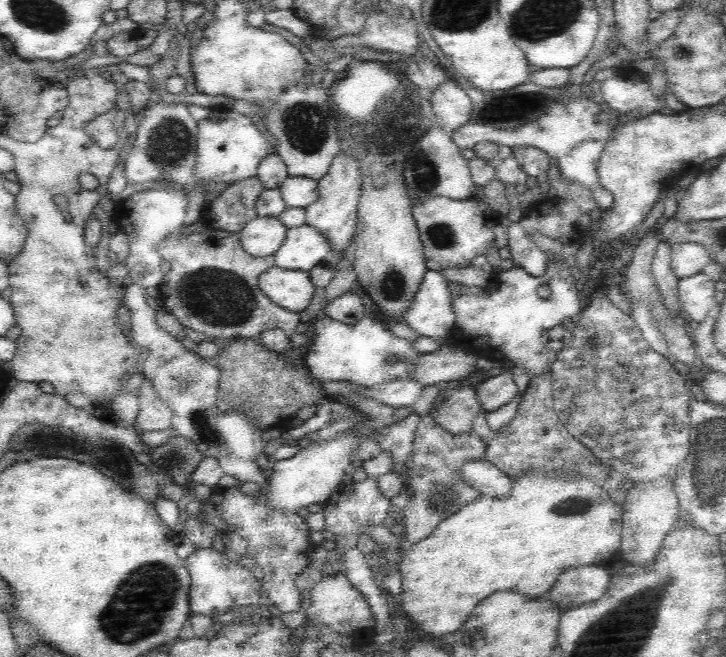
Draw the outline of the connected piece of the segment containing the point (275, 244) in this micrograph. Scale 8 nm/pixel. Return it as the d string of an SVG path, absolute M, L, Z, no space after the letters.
M256 217L240 230L240 244L253 257L267 257L282 246L288 229L278 217Z

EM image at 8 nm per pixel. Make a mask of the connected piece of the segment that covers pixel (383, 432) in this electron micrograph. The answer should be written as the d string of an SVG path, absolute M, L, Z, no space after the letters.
M410 414L404 420L399 420L390 426L375 430L378 433L378 442L382 450L392 455L394 462L403 462L412 451L412 440L420 422L418 414Z

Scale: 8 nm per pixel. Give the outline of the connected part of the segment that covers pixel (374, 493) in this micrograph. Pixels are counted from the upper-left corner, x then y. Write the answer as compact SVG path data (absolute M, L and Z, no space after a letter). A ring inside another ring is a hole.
M366 477L362 482L353 482L352 479L350 482L344 483L340 480L338 489L334 490L322 505L326 520L325 530L338 537L357 535L357 531L361 527L383 525L390 506L390 499L380 492L376 477Z

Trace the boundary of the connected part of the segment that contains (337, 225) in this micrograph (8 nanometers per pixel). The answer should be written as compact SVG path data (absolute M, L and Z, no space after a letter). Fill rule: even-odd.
M340 152L333 158L328 172L317 181L319 198L305 208L305 223L320 231L328 239L330 255L325 262L332 262L335 272L337 263L334 258L337 260L346 258L346 252L350 251L349 246L352 246L351 240L355 233L356 212L362 193L360 161L348 153Z

